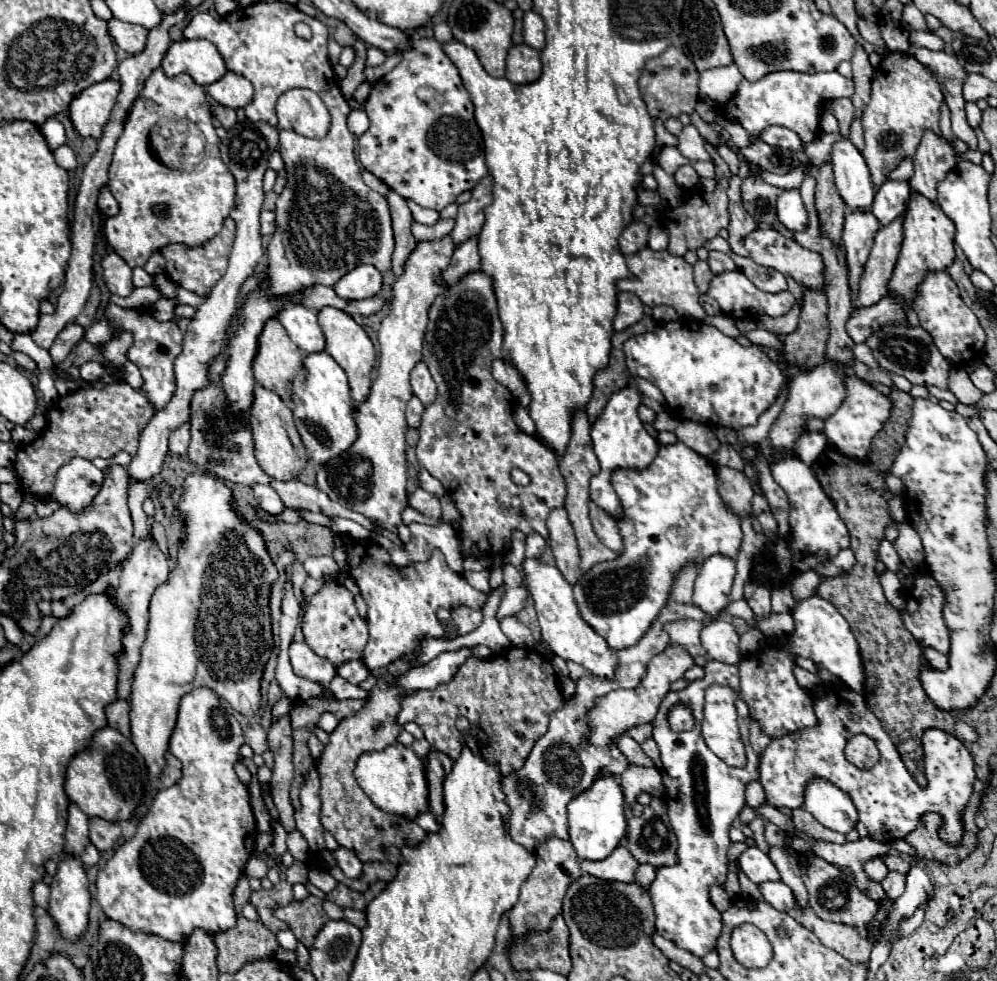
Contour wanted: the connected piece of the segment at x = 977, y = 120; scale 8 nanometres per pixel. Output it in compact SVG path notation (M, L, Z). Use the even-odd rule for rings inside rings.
M967 102L965 110L967 110L967 122L969 122L969 126L971 128L979 128L979 124L981 124L981 110L977 108L977 104Z

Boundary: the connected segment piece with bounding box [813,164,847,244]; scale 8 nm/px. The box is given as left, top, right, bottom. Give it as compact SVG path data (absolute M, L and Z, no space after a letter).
M831 164L821 166L821 170L817 170L817 174L813 174L813 176L817 180L815 206L817 206L817 212L819 212L821 224L823 224L823 234L839 244L847 206L845 206L843 198L837 194Z

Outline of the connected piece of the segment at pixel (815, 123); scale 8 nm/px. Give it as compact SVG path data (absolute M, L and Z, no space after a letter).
M781 70L781 72L769 72L765 74L761 80L749 82L749 80L741 80L737 86L737 92L717 108L717 112L725 118L725 120L735 120L739 122L751 136L759 138L761 130L769 128L769 126L785 126L795 130L805 142L813 142L819 134L819 110L817 104L821 104L823 98L841 98L841 96L853 96L855 92L855 84L851 78L843 78L839 72L819 72L819 74L805 74L805 72L791 72L791 70Z

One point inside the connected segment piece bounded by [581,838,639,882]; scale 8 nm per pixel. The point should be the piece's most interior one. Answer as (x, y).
(619, 867)

